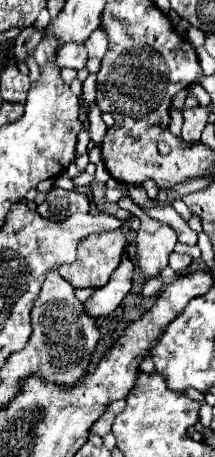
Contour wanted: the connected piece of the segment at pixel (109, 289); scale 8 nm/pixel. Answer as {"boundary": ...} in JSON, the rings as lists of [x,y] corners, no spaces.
{"boundary":[[[125,254],[119,268],[113,272],[111,280],[103,288],[97,288],[95,294],[85,302],[87,312],[91,312],[91,316],[95,316],[95,318],[109,316],[121,304],[125,294],[129,292],[131,274],[133,274],[133,264],[129,262],[129,258]]]}

